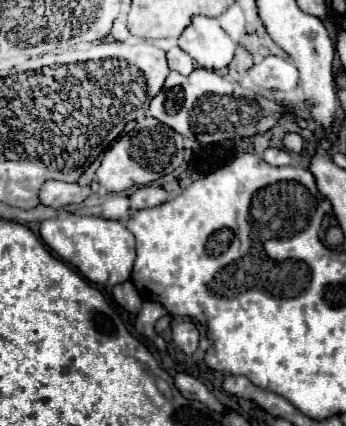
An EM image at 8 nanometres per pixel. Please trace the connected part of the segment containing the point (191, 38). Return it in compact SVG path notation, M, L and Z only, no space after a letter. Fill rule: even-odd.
M195 16L191 26L181 34L179 38L179 46L201 66L207 70L223 70L231 64L233 54L237 44L227 36L227 32L219 26L219 22L215 18L207 18L207 16Z

